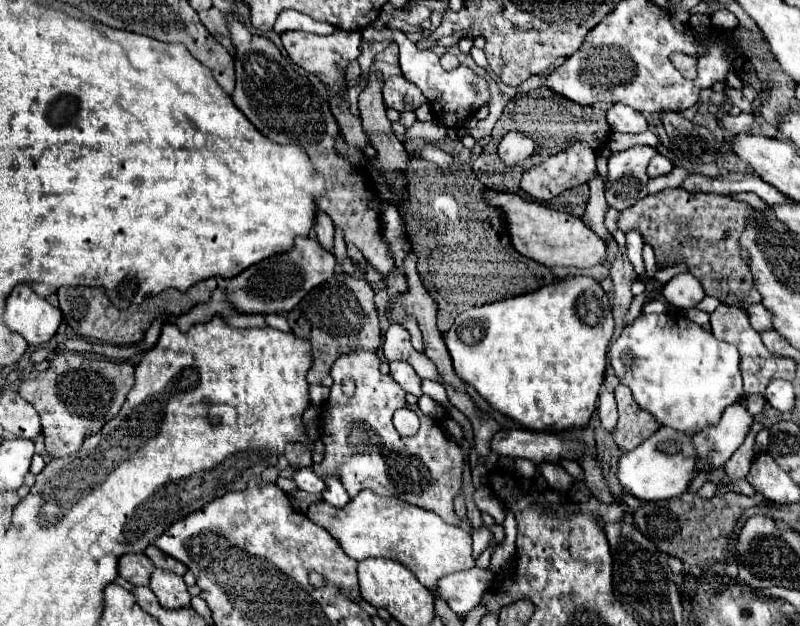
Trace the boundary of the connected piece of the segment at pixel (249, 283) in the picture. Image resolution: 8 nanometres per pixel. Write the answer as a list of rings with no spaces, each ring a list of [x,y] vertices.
[[[305,239],[305,251],[295,247],[289,253],[281,253],[275,257],[269,257],[257,265],[251,265],[237,277],[231,277],[225,281],[225,295],[229,303],[245,315],[287,315],[291,307],[299,305],[299,301],[319,283],[327,281],[335,273],[335,257],[329,251],[323,251],[323,247],[315,239]]]

